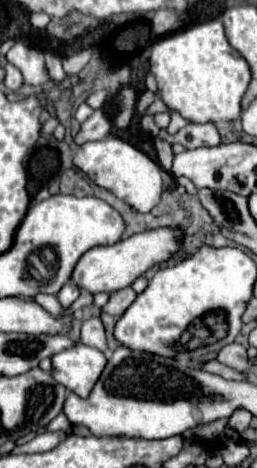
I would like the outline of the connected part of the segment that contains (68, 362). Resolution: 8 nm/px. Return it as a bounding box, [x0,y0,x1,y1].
[52,344,108,398]

